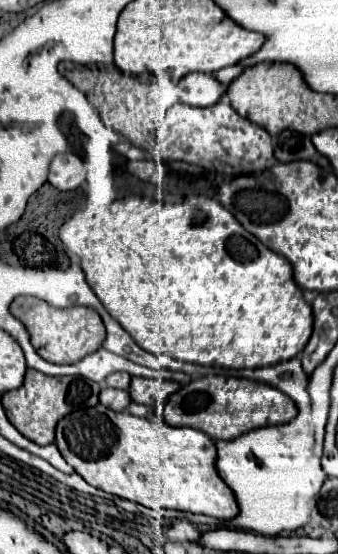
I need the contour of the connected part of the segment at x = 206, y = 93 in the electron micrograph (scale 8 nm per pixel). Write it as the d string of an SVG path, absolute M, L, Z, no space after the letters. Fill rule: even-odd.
M195 73L185 75L177 83L177 95L181 101L197 105L197 107L211 107L227 93L227 85L213 79L209 73Z

